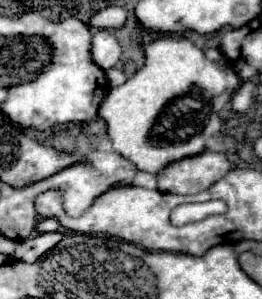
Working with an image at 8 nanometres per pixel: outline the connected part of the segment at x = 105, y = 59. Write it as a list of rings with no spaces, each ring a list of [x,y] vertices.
[[[98,30],[92,36],[90,52],[92,52],[92,60],[94,60],[96,66],[100,66],[102,70],[110,70],[110,68],[114,68],[118,64],[122,48],[116,42],[116,38],[112,38],[112,34],[108,34],[104,30]]]

